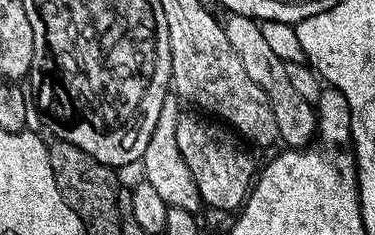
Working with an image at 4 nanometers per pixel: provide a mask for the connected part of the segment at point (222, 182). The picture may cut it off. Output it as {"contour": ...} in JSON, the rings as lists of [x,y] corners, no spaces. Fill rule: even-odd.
{"contour":[[[184,111],[176,124],[176,143],[192,179],[199,188],[201,201],[217,210],[240,209],[257,174],[252,158],[240,148],[236,133],[223,124],[201,117],[196,111]]]}

